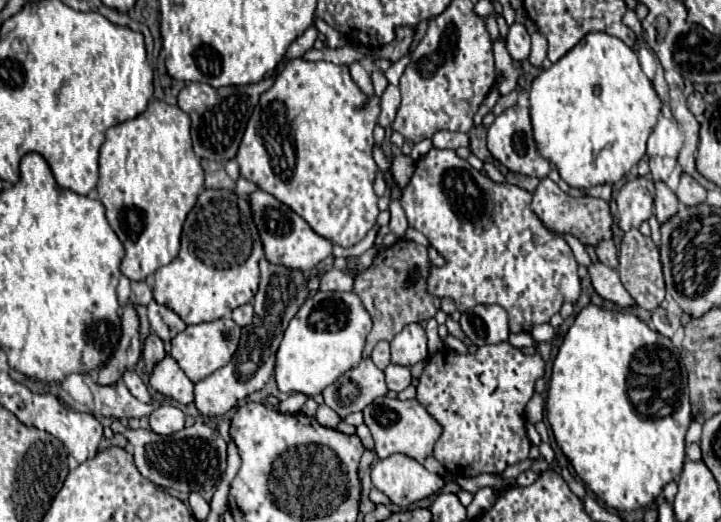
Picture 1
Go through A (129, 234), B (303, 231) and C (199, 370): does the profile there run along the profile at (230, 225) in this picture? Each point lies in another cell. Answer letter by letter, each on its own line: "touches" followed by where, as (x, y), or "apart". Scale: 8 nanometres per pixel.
A: touches (180, 234)
B: touches (255, 225)
C: touches (208, 321)

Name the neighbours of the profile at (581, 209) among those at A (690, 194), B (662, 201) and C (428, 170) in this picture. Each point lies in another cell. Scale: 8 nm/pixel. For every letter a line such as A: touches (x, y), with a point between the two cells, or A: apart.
A: apart
B: apart
C: touches (539, 218)

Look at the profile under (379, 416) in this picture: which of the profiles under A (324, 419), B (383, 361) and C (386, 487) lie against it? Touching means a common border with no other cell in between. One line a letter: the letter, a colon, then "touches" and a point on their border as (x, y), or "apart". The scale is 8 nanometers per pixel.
A: apart
B: apart
C: touches (401, 454)

